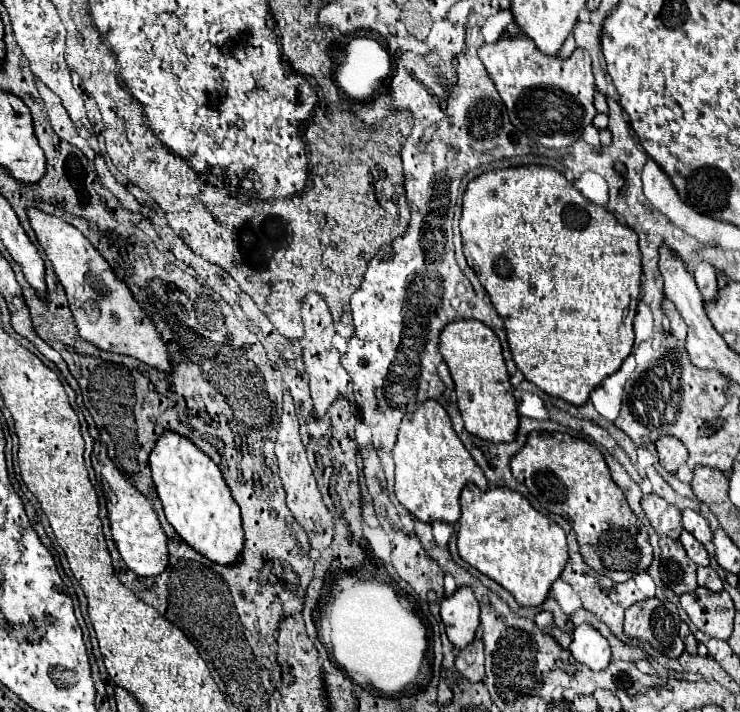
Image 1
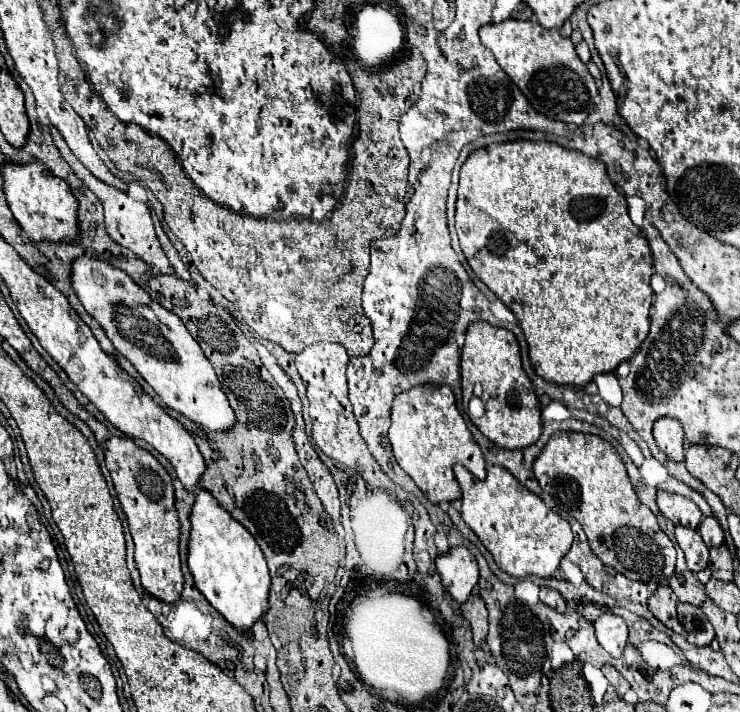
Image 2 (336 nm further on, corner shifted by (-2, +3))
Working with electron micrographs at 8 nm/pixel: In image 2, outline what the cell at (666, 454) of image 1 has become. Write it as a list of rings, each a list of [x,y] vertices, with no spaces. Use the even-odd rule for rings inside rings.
[[[661,417],[653,425],[653,437],[657,447],[673,461],[685,459],[685,433],[683,425],[679,425],[673,417]]]

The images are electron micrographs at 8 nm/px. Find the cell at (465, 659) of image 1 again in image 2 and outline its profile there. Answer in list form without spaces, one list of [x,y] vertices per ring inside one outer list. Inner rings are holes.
[[[471,595],[463,605],[461,605],[461,613],[463,617],[469,621],[471,631],[473,631],[473,643],[479,647],[485,637],[487,637],[487,609],[485,609],[485,601],[479,595]]]

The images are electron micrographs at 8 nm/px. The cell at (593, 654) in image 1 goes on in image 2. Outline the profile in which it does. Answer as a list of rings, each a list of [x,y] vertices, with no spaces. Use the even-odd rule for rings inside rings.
[[[605,613],[593,625],[595,625],[597,641],[601,643],[601,647],[611,657],[621,657],[623,649],[627,645],[627,633],[629,633],[625,619],[617,617],[613,613]]]

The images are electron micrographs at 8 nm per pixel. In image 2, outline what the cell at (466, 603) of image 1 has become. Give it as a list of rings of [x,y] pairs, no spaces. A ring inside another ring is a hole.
[[[451,547],[447,553],[439,555],[435,563],[445,591],[457,603],[467,601],[479,581],[479,567],[473,553],[465,547]]]

